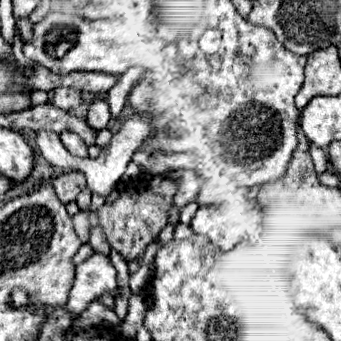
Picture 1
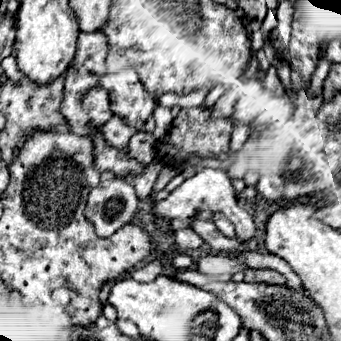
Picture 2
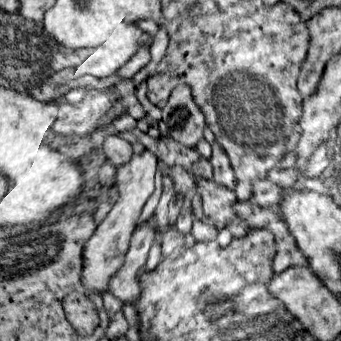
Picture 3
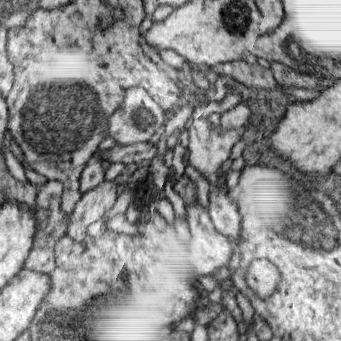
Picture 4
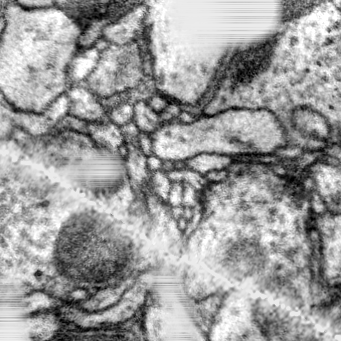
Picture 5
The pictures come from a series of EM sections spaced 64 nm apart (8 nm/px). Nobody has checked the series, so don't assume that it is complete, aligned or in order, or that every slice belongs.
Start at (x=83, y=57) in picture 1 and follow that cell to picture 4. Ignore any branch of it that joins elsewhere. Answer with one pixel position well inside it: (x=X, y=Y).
(x=201, y=31)

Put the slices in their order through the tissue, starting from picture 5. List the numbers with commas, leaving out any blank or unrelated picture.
5, 3, 4, 2, 1

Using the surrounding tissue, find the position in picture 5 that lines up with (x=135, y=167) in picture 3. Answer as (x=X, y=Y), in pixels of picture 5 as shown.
(x=158, y=135)

